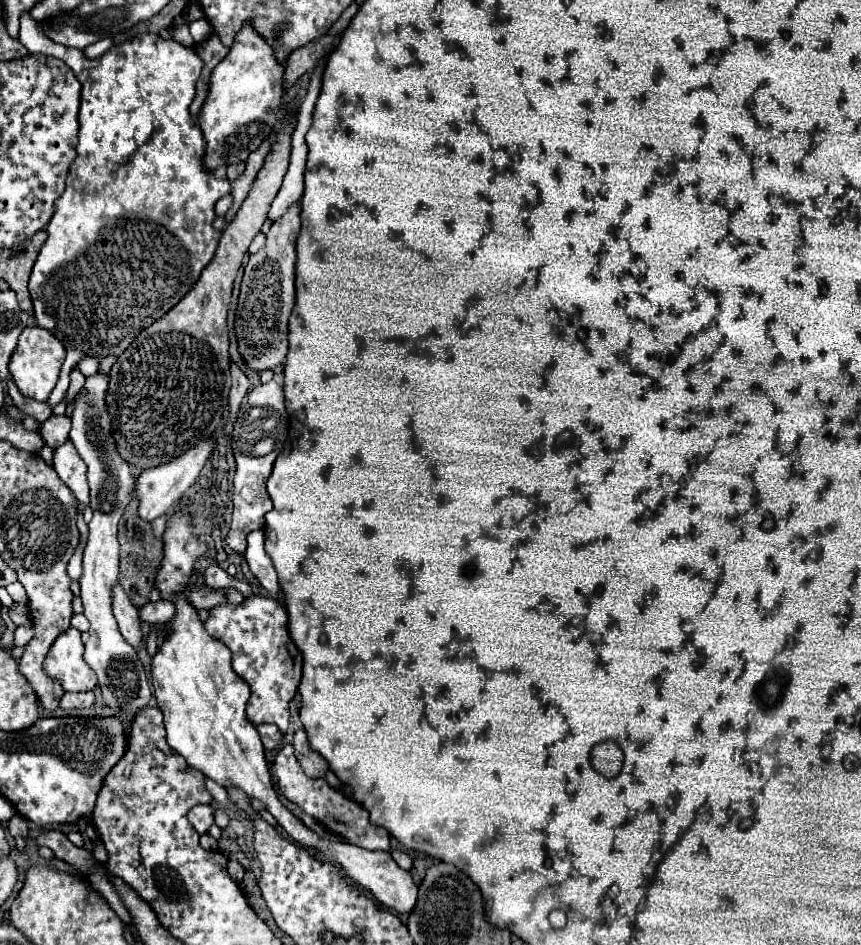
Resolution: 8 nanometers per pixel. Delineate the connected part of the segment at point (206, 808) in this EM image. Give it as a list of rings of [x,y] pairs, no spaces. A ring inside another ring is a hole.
[[[197,805],[197,807],[191,809],[191,813],[189,813],[189,821],[191,821],[191,825],[197,829],[199,835],[207,833],[209,827],[213,825],[213,807],[211,807],[211,805]]]

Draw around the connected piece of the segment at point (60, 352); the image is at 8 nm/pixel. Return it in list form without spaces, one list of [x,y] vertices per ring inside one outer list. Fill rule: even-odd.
[[[25,327],[19,337],[19,345],[11,357],[9,371],[11,371],[11,377],[17,385],[17,389],[25,397],[31,397],[35,401],[47,401],[47,397],[51,395],[51,391],[59,379],[63,361],[65,361],[65,347],[53,333],[49,333],[47,329],[41,329],[41,327]]]

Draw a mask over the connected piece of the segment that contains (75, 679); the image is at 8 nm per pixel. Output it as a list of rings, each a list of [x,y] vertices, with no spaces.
[[[67,629],[53,643],[45,671],[49,677],[59,679],[65,691],[91,691],[97,685],[95,671],[83,659],[83,641],[77,629]]]

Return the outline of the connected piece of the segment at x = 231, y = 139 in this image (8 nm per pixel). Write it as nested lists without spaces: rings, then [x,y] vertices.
[[[245,25],[229,49],[227,57],[213,69],[209,79],[207,101],[199,109],[199,127],[205,137],[207,151],[203,155],[203,167],[209,173],[223,173],[231,163],[247,161],[259,143],[273,131],[277,119],[281,119],[283,97],[283,73],[285,65],[275,63],[275,57],[251,25]]]

